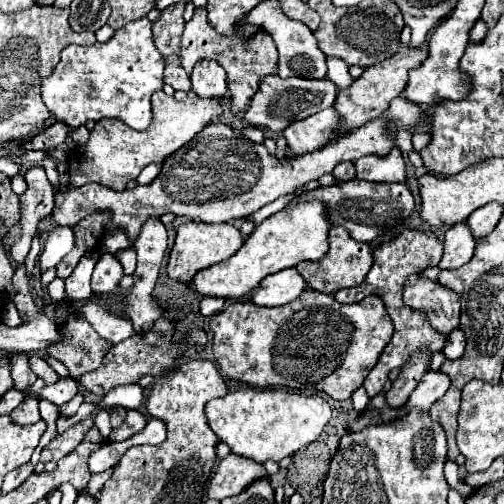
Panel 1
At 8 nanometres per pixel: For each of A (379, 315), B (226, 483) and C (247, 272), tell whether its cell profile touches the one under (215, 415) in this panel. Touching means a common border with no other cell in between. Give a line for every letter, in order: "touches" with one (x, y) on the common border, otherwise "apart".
A: touches (279, 386)
B: touches (246, 458)
C: apart

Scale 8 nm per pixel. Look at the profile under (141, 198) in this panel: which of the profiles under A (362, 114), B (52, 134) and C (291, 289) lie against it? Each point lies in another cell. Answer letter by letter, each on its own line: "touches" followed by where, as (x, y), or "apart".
A: touches (377, 116)
B: touches (56, 147)
C: apart

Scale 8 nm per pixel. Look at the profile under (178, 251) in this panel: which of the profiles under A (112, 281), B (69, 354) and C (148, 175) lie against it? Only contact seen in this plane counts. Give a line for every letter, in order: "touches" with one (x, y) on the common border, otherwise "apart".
A: apart
B: apart
C: apart

